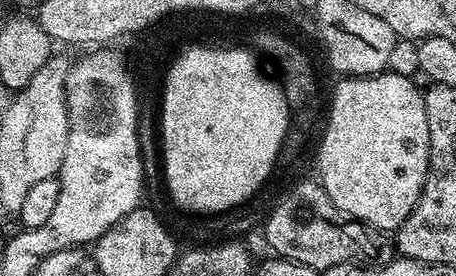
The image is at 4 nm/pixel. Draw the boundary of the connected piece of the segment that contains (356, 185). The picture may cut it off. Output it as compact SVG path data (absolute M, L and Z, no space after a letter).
M389 72L369 76L344 77L342 90L336 92L334 113L328 124L325 146L320 147L320 164L316 168L316 174L322 186L328 192L332 204L336 208L340 208L344 214L348 214L350 217L365 222L366 225L373 226L374 229L383 232L397 231L398 226L404 224L404 220L408 220L412 208L416 208L416 200L420 200L420 192L424 188L424 180L430 163L430 137L428 136L428 116L424 112L424 94L421 89L418 91L414 84L416 84L414 78L405 78Z

